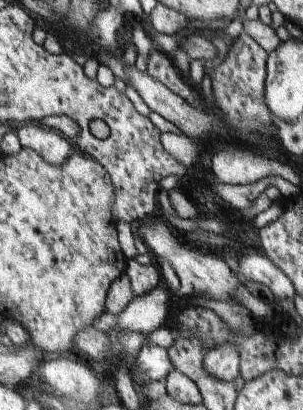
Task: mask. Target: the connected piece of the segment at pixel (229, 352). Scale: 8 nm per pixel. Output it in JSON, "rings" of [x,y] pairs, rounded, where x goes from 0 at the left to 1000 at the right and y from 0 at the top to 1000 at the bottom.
{"rings":[[[726,839],[690,851],[673,871],[673,898],[719,927],[779,927],[792,907],[792,863],[766,839]]]}

